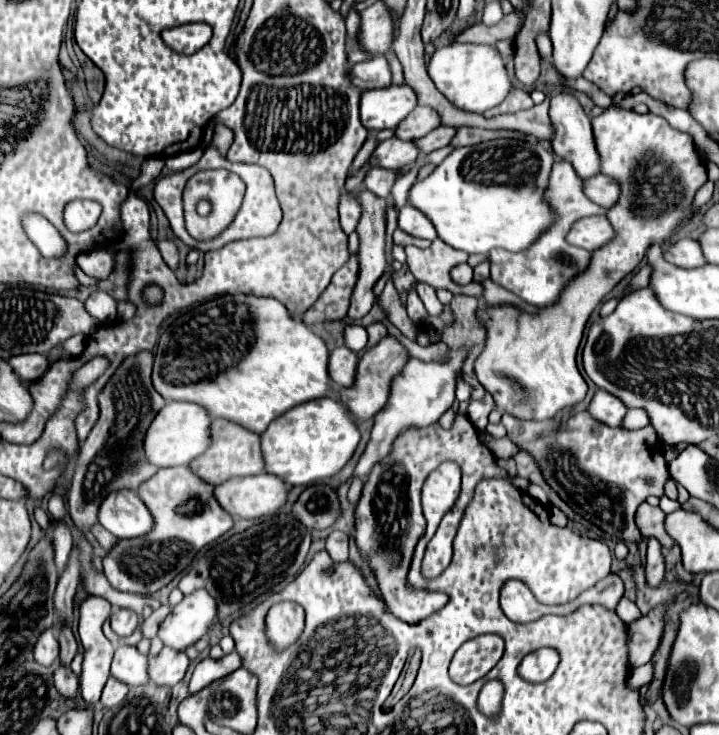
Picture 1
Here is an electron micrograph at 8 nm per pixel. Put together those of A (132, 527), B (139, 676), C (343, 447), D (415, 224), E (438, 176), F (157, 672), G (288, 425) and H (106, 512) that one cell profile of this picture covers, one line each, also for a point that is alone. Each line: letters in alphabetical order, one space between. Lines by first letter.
A H
B
C G
D
E
F

